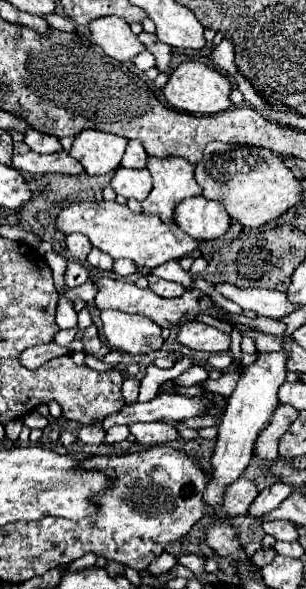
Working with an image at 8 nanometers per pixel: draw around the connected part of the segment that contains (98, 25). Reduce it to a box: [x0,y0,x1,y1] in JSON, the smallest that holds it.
[90,16,144,62]

